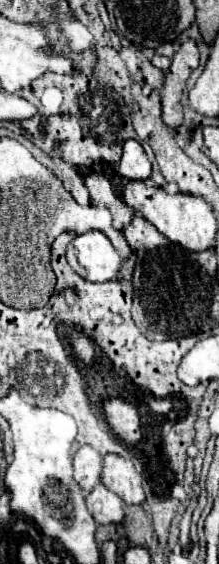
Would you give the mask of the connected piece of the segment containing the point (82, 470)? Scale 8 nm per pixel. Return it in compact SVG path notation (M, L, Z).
M71 445L71 467L75 469L73 479L77 481L77 485L83 489L83 493L89 493L91 487L95 487L101 481L103 457L89 445L83 445L81 449L77 447L75 451Z

